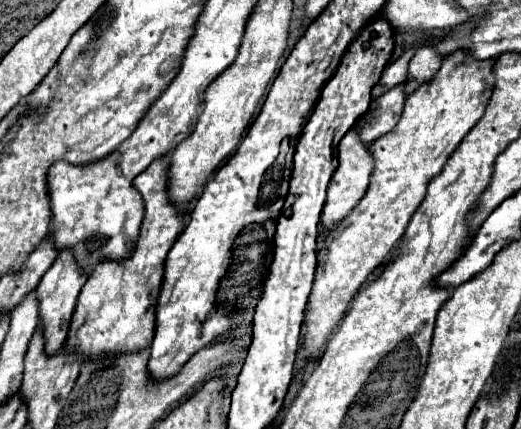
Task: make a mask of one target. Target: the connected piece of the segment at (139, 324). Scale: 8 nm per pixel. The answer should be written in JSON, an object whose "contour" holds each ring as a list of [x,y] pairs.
{"contour":[[[164,156],[146,168],[142,176],[136,176],[134,188],[142,194],[146,206],[140,238],[126,260],[102,260],[98,268],[92,270],[72,316],[66,340],[68,350],[80,350],[88,358],[98,358],[104,354],[142,352],[150,346],[150,340],[154,338],[154,316],[162,288],[164,260],[184,230],[186,212],[190,212],[190,208],[174,208],[168,198],[168,166],[170,160]]]}

